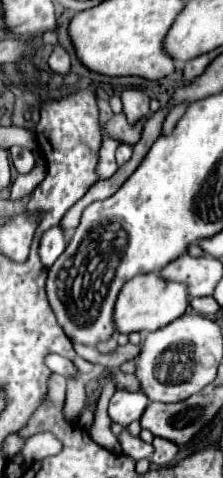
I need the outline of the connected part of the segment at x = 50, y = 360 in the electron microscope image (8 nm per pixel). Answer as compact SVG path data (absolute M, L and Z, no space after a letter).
M49 354L45 358L45 364L51 372L63 374L63 376L75 376L77 374L77 368L73 366L73 362L69 358L63 358L63 356L57 356L57 354Z

